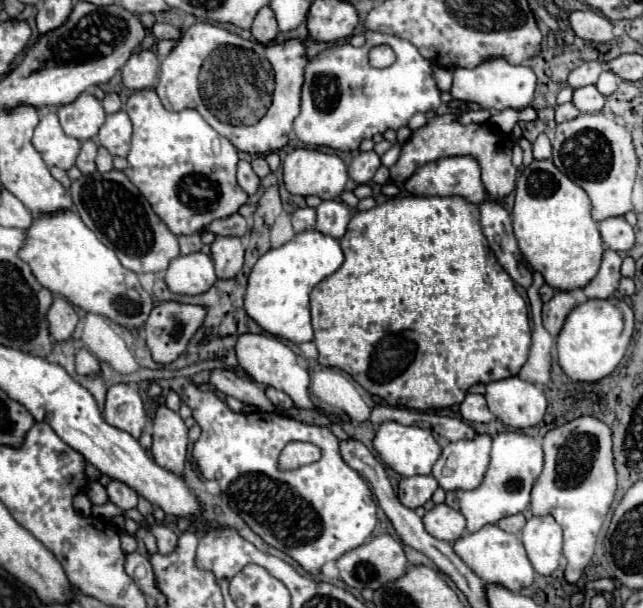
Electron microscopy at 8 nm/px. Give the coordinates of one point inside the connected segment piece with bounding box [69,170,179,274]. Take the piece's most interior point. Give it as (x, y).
(109, 204)

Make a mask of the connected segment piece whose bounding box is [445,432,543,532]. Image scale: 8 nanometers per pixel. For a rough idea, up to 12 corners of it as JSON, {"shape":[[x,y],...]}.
{"shape":[[523,432],[493,438],[479,488],[447,492],[465,530],[505,516],[532,518],[541,442]]}

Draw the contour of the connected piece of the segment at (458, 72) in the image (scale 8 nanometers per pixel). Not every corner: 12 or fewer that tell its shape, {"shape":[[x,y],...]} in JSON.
{"shape":[[489,58],[455,68],[451,96],[485,110],[527,108],[537,76]]}

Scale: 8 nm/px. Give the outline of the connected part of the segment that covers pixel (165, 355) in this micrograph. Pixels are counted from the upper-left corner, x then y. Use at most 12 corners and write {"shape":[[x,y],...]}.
{"shape":[[159,302],[145,322],[153,360],[181,356],[205,306]]}

